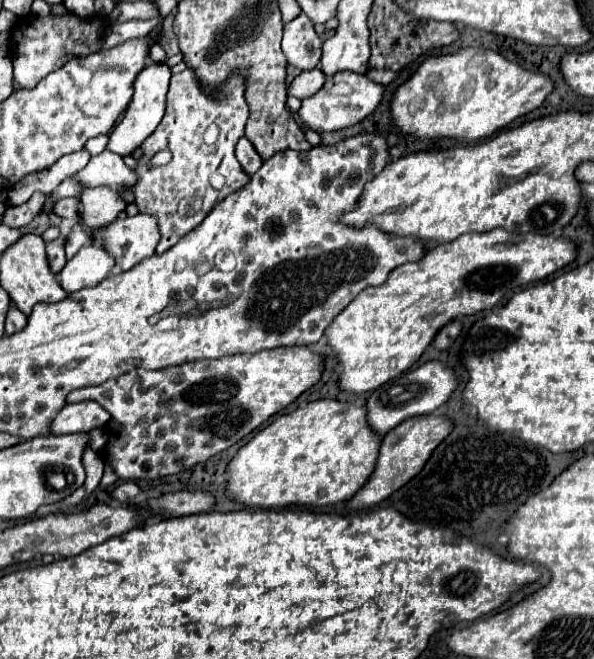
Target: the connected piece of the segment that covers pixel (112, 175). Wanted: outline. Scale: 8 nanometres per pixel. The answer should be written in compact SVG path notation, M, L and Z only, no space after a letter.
M106 149L106 151L90 157L88 165L80 173L66 179L64 183L60 183L56 193L52 193L46 199L44 211L50 213L50 207L52 207L54 199L76 197L82 187L90 187L90 185L108 185L108 187L116 185L116 187L122 187L122 189L132 189L132 185L136 185L136 173L130 171L124 165L120 155Z

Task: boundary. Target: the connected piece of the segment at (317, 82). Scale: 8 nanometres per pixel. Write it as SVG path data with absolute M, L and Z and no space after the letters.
M312 69L312 71L302 71L294 81L292 85L288 87L288 93L298 97L298 99L308 99L312 97L314 93L318 93L324 85L326 77L320 69Z

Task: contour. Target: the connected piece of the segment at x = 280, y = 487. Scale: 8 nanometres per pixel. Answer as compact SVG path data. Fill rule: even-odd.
M320 399L276 417L228 465L228 493L250 507L336 505L350 501L374 471L382 437L372 433L364 407Z

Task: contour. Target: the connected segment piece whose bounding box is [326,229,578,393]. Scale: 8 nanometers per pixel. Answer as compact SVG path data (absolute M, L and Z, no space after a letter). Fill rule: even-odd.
M504 229L468 235L464 233L460 239L448 245L434 245L424 255L424 261L404 263L388 275L386 283L364 289L340 315L336 315L332 325L326 329L328 345L334 353L338 353L342 365L340 387L350 393L366 393L378 389L390 379L400 377L420 359L426 347L434 341L436 333L448 325L448 321L454 321L460 315L474 315L484 309L494 309L508 291L516 291L528 283L542 281L540 277L546 279L548 275L576 261L576 257L578 245L570 239L538 233L508 233Z

